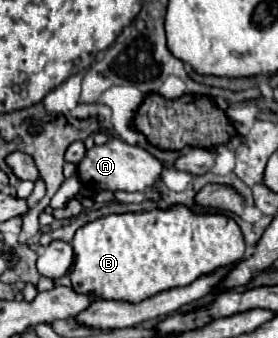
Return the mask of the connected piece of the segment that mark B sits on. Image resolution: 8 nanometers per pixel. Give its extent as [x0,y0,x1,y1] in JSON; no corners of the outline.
[69,203,245,303]

